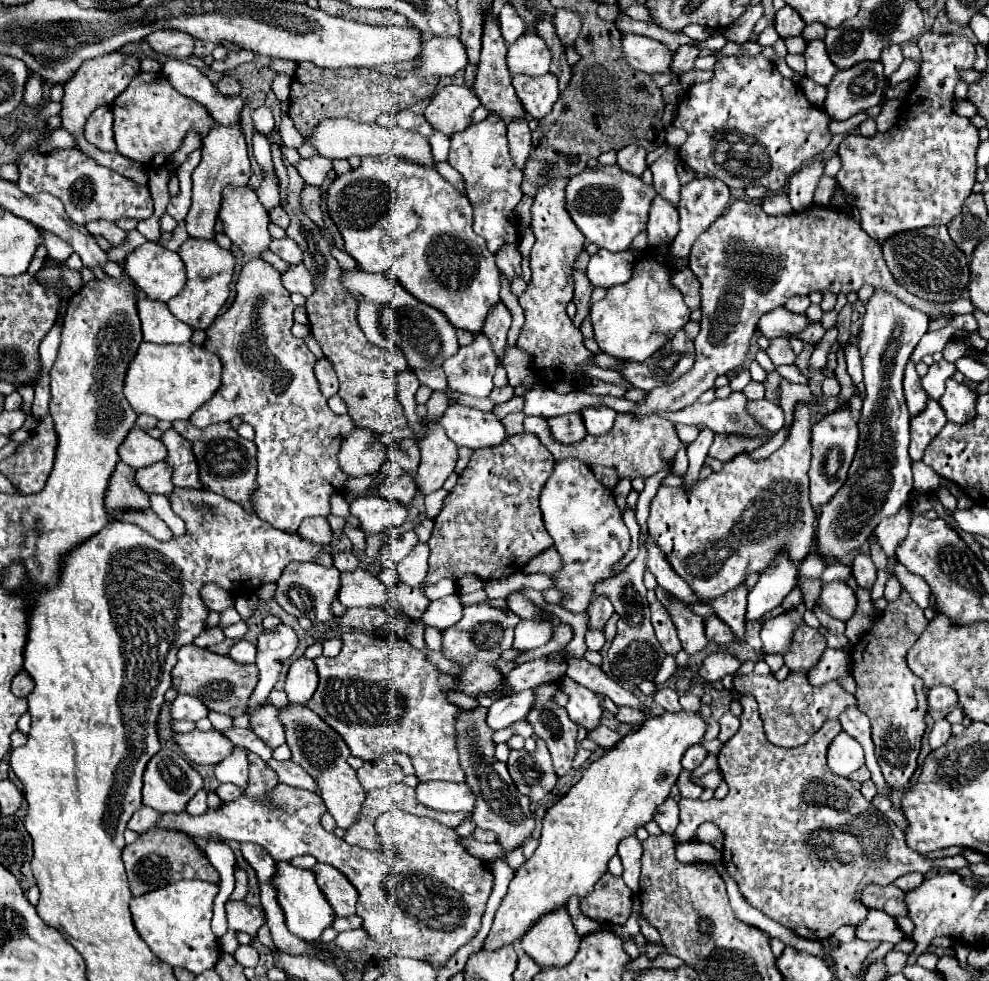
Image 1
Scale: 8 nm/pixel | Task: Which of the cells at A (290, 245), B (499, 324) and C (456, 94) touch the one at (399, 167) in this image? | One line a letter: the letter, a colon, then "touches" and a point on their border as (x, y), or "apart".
A: apart
B: touches (486, 316)
C: apart

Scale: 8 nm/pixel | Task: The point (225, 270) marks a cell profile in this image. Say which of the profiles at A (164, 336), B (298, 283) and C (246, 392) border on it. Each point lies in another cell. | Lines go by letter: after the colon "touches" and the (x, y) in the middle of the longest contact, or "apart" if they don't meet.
A: touches (178, 318)
B: apart
C: touches (212, 322)

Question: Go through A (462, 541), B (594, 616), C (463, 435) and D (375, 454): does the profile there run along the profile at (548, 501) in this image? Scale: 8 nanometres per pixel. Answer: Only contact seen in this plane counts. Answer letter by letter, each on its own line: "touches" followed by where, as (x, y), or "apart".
A: touches (539, 507)
B: touches (588, 605)
C: apart
D: apart

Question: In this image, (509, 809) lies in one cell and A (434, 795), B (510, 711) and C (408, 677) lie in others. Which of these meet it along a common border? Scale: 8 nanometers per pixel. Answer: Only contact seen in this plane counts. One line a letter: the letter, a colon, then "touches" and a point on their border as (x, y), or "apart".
A: touches (475, 796)
B: touches (486, 722)
C: touches (457, 747)

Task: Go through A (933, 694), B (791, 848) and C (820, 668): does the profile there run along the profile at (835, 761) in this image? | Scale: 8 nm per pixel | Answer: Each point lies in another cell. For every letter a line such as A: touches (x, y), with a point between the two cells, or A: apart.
A: apart
B: touches (827, 759)
C: apart

